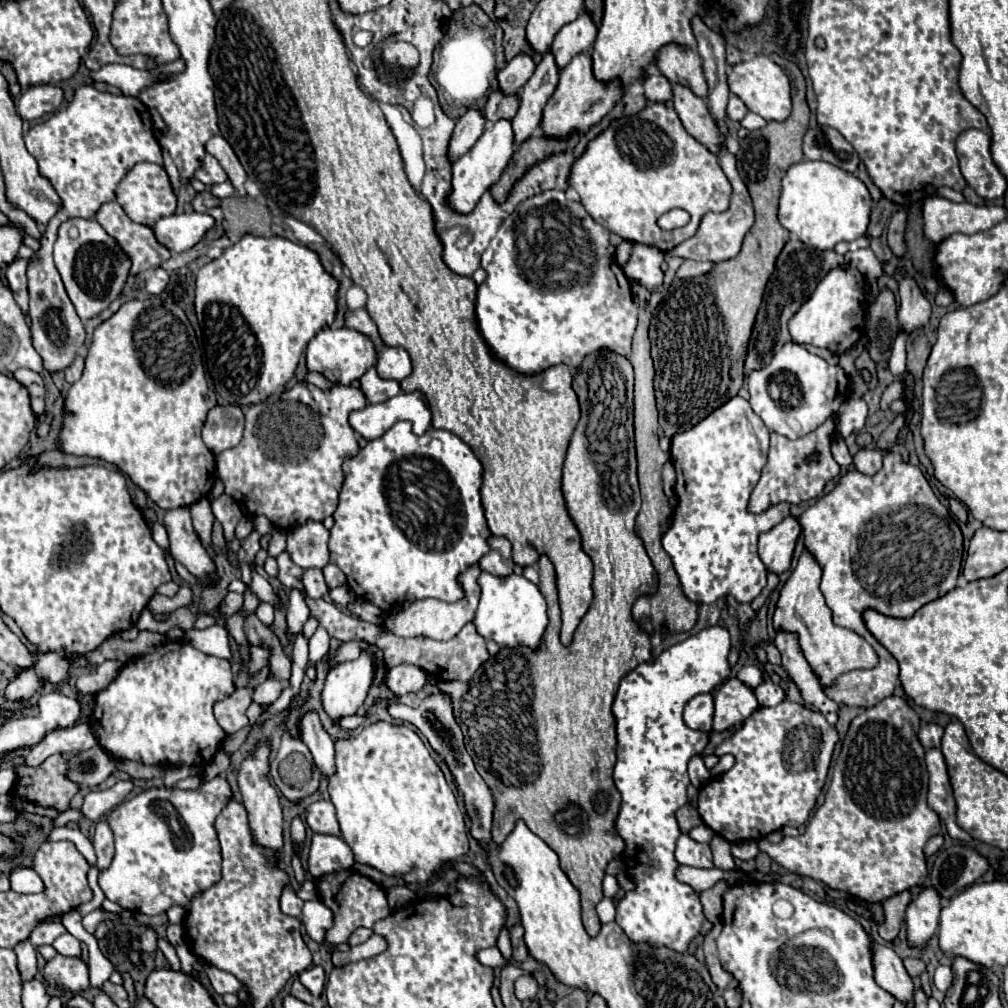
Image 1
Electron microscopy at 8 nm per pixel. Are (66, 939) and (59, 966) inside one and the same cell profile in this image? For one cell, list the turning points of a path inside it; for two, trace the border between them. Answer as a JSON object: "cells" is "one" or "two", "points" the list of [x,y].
{"cells":"two","points":[[58,953],[61,954],[61,956],[78,957],[78,959],[82,959]]}

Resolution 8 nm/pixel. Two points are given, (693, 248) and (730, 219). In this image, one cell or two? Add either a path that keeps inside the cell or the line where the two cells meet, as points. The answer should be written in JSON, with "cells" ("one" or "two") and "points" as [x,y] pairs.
{"cells":"one","points":[[715,233]]}

